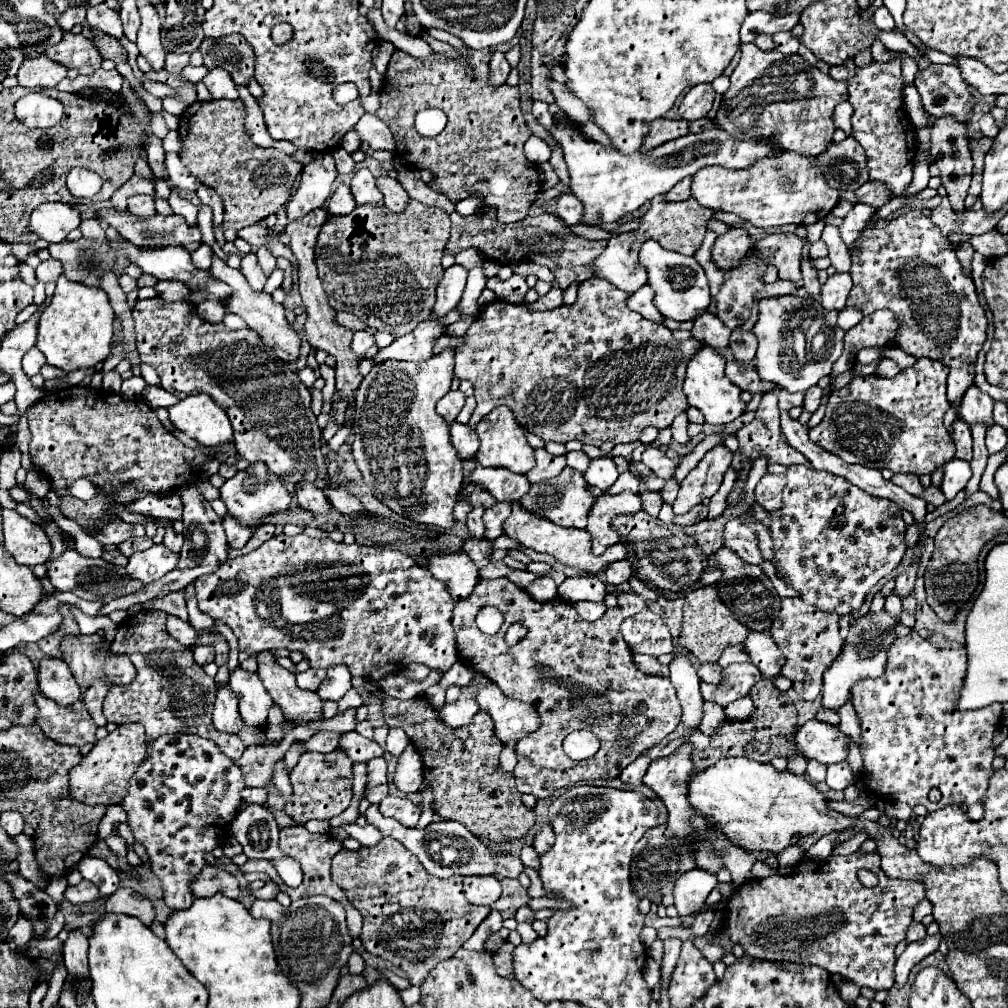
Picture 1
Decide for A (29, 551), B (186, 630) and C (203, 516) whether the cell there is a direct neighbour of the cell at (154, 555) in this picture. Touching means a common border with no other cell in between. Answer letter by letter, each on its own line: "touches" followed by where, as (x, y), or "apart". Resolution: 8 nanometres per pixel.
A: apart
B: apart
C: touches (168, 571)

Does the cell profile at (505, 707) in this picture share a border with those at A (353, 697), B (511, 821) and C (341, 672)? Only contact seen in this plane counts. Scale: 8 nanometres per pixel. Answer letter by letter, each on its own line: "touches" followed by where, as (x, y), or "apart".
A: apart
B: touches (493, 726)
C: apart

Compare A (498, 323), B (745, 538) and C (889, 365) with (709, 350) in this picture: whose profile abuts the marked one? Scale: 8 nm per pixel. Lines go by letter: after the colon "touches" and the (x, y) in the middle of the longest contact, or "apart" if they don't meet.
A: touches (686, 367)
B: apart
C: apart

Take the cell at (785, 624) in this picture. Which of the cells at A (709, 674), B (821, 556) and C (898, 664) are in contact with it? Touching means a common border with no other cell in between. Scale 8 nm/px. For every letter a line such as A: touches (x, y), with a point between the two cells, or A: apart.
A: apart
B: touches (817, 607)
C: apart

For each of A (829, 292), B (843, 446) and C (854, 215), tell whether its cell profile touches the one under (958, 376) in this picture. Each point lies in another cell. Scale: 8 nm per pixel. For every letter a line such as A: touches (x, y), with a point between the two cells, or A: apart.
A: touches (850, 289)
B: touches (946, 377)
C: touches (861, 230)

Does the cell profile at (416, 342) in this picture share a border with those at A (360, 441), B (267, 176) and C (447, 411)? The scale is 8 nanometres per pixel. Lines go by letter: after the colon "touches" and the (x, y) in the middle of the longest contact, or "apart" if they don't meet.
A: touches (404, 361)
B: apart
C: apart

